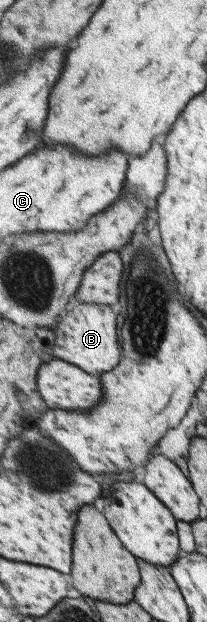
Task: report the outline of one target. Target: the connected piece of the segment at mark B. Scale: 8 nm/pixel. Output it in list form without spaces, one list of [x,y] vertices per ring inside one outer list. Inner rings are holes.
[[[73,300],[62,323],[58,325],[58,341],[54,353],[90,374],[113,371],[121,364],[123,357],[123,347],[118,337],[117,307]]]

